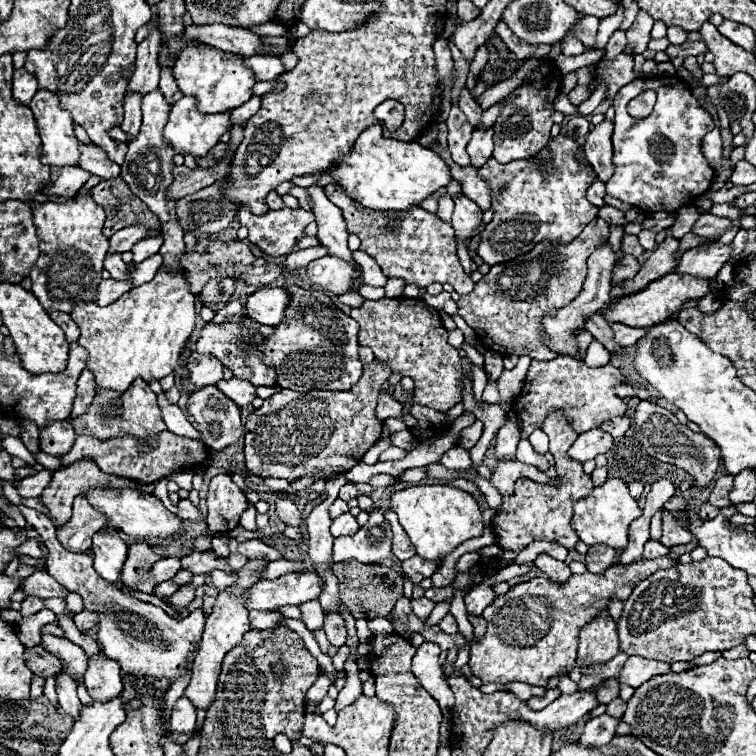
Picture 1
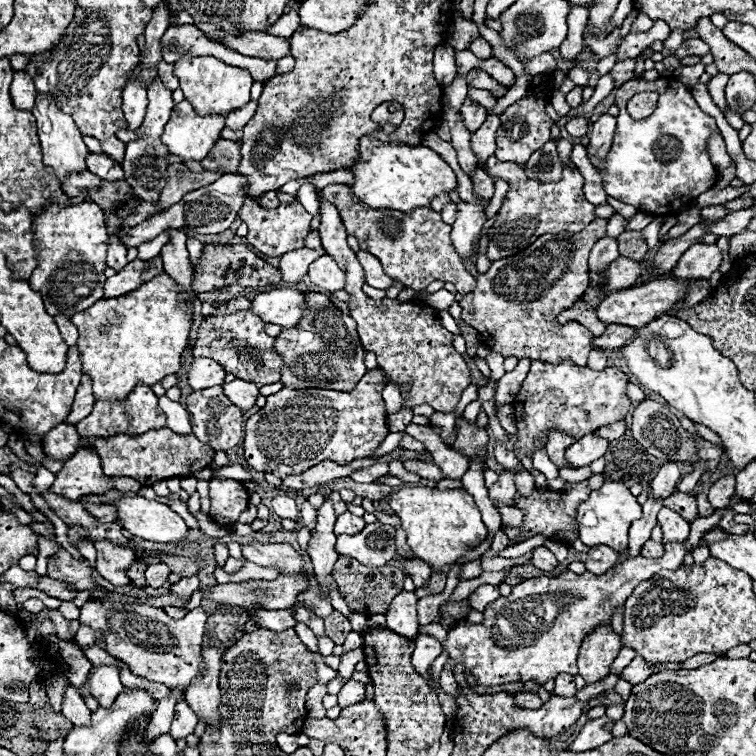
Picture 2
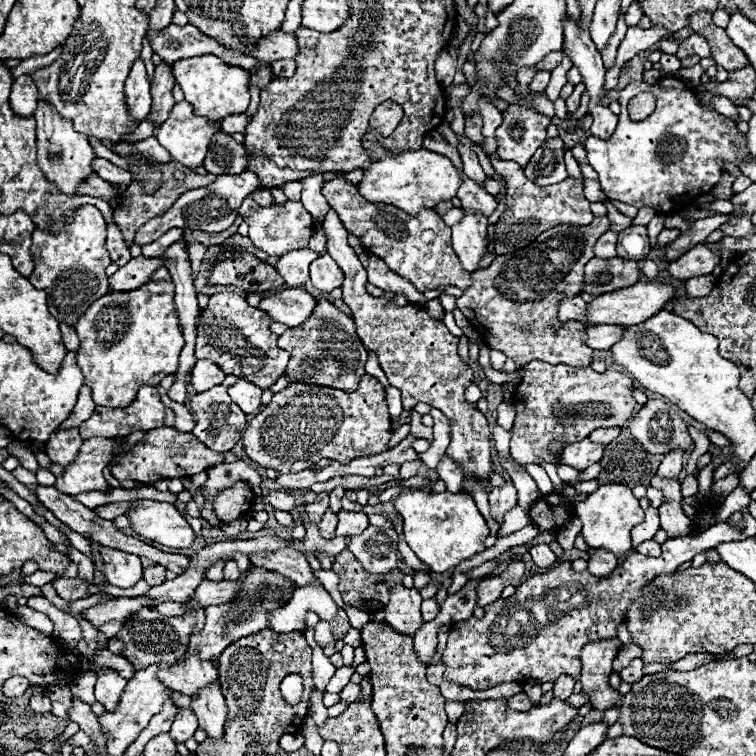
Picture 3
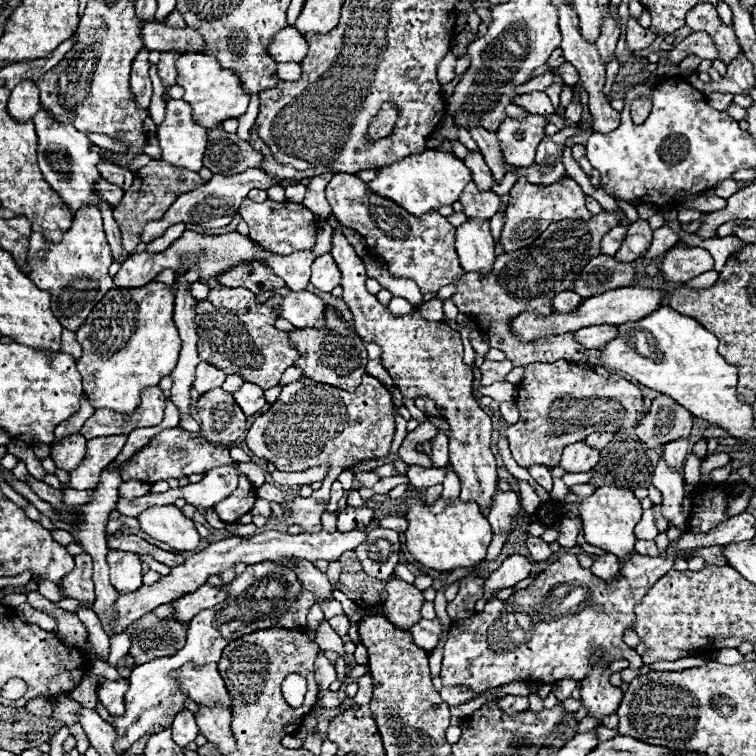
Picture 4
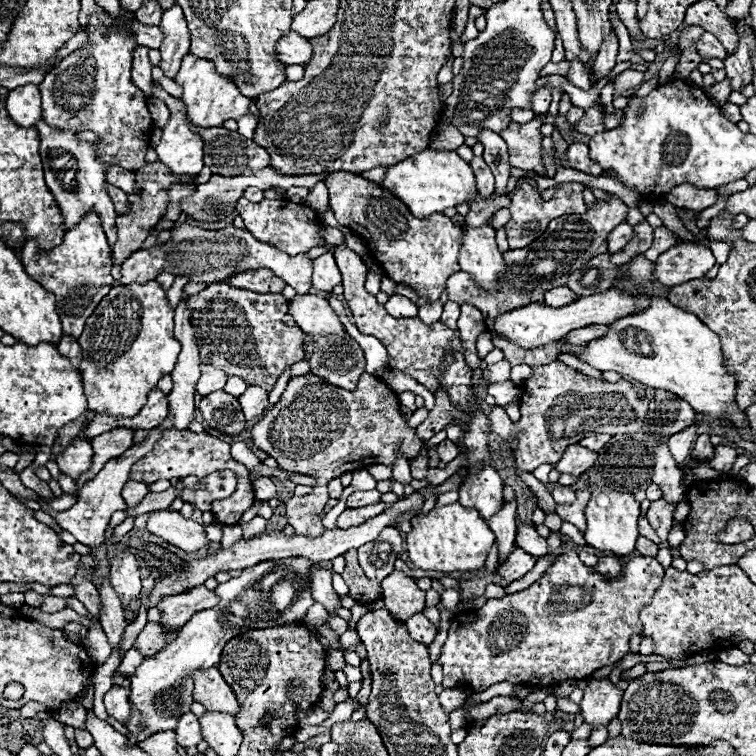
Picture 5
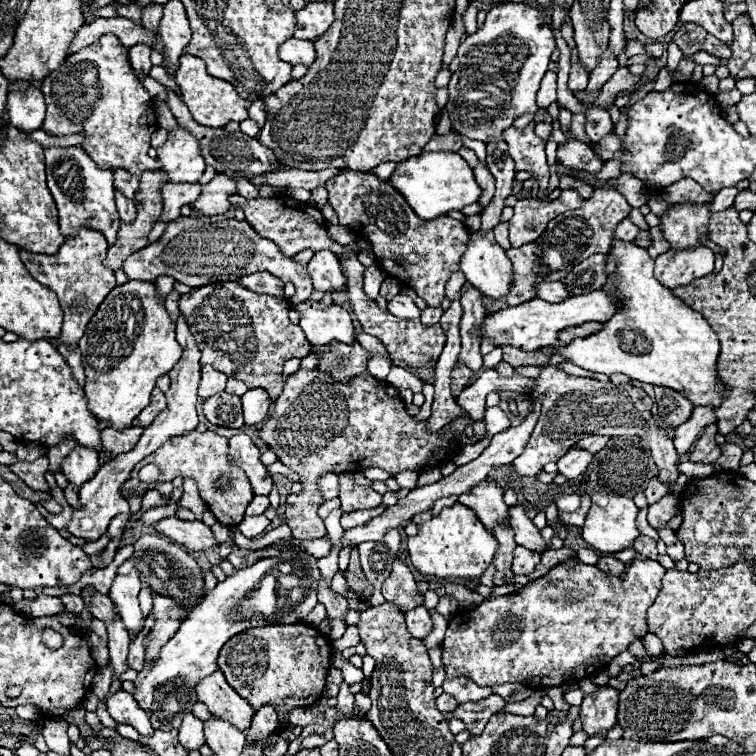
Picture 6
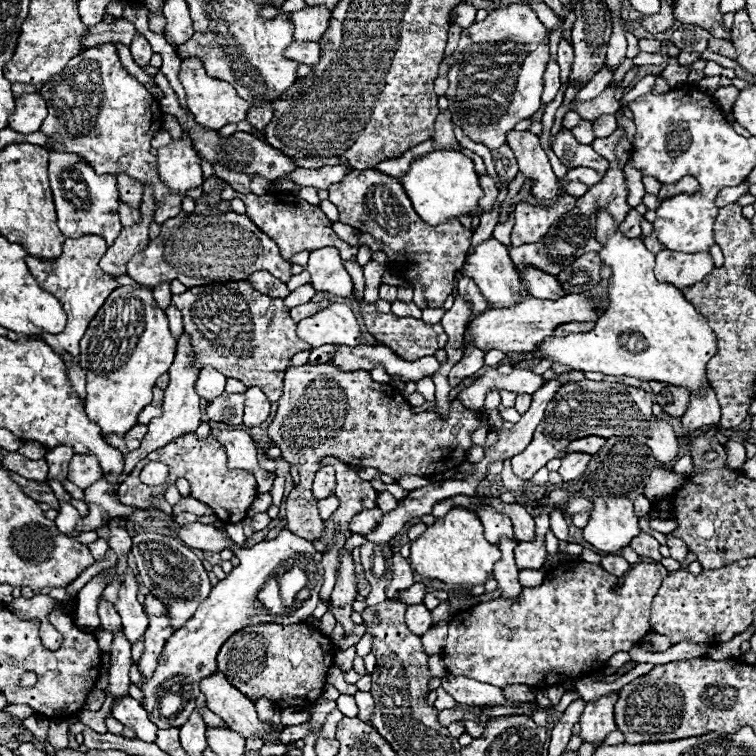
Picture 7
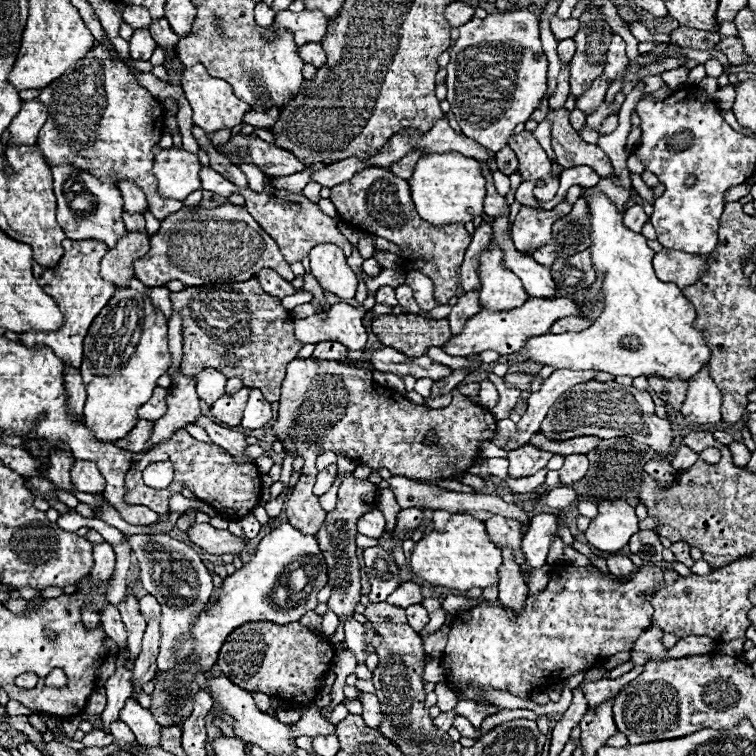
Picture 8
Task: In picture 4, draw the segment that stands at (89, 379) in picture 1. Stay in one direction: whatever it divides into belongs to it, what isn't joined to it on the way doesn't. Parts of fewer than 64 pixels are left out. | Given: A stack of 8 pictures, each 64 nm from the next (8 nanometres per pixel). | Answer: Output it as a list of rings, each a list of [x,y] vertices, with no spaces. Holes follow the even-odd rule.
[[[84,396],[80,410],[78,410],[70,420],[62,422],[62,424],[56,428],[56,440],[66,438],[66,436],[70,436],[70,434],[74,434],[74,432],[80,432],[82,424],[84,424],[92,414],[94,414],[94,408],[90,408],[90,404],[88,404],[88,400],[86,400],[86,396]]]

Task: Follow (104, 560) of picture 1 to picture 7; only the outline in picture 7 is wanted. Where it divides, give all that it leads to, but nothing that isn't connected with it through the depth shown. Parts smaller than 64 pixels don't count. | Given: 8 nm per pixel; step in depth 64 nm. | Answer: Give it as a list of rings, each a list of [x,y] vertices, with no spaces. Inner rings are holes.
[[[126,570],[124,582],[120,588],[120,596],[114,606],[122,616],[124,634],[130,640],[130,644],[136,644],[148,628],[148,616],[144,614],[142,604],[136,600],[136,590],[138,590],[136,578],[134,578],[132,570]]]

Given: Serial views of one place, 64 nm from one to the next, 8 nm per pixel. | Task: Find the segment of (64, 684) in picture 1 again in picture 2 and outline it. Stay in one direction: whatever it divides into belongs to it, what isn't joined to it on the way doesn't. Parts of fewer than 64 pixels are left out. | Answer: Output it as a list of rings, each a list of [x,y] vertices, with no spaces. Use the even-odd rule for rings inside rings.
[[[72,684],[66,686],[66,694],[64,694],[64,706],[62,706],[62,714],[72,720],[74,726],[90,726],[90,710],[84,704],[82,696],[76,692],[76,688]]]

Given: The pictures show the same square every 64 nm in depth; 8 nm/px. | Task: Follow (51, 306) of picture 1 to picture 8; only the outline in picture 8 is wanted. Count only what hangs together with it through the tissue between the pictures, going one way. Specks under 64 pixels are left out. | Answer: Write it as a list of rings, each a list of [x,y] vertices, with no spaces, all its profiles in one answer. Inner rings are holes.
[[[64,240],[64,256],[58,262],[56,268],[46,268],[42,272],[42,266],[34,262],[32,270],[34,276],[38,280],[38,284],[44,288],[46,294],[50,294],[56,302],[60,312],[64,314],[64,324],[54,330],[54,332],[24,332],[20,334],[20,342],[26,348],[36,348],[36,346],[48,346],[54,350],[54,354],[58,354],[64,362],[66,368],[80,368],[82,364],[82,340],[94,320],[94,316],[98,316],[98,312],[106,306],[106,300],[110,300],[110,296],[114,294],[114,284],[104,282],[98,270],[98,264],[102,260],[102,256],[106,254],[108,246],[102,244],[100,240]]]

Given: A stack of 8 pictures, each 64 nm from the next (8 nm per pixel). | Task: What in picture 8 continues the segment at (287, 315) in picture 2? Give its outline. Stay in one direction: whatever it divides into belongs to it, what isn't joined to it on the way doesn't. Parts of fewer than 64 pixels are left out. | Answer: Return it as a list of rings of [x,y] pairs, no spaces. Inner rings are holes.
[[[376,292],[368,294],[359,308],[338,302],[330,308],[330,314],[318,312],[308,318],[294,320],[294,334],[302,344],[318,344],[324,340],[342,342],[348,350],[366,348],[368,334],[362,326],[362,318],[376,304]]]

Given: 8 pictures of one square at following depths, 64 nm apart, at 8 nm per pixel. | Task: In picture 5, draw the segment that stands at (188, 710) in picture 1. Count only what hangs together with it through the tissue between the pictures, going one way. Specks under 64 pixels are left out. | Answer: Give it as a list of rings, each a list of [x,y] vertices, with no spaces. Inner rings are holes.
[[[188,712],[180,718],[178,722],[178,728],[176,728],[176,740],[178,744],[182,744],[184,748],[188,746],[196,746],[200,740],[202,740],[202,732],[200,732],[200,722],[198,718]]]

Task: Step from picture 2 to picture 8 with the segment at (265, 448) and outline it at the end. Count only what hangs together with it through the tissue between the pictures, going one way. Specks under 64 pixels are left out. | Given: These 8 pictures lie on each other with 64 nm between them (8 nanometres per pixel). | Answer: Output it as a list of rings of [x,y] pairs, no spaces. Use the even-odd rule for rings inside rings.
[[[294,358],[288,364],[278,404],[278,420],[274,424],[276,438],[284,444],[286,452],[290,450],[294,454],[294,458],[306,458],[302,474],[286,502],[288,522],[304,534],[316,534],[326,518],[326,512],[318,504],[318,496],[312,492],[312,478],[318,474],[318,454],[326,450],[344,452],[348,458],[364,466],[376,470],[384,466],[394,476],[438,482],[464,476],[466,470],[476,464],[482,442],[494,438],[498,424],[488,408],[470,402],[470,398],[460,394],[458,388],[452,390],[450,406],[428,408],[424,404],[412,404],[406,396],[394,392],[392,388],[378,386],[370,372],[346,366],[338,360],[318,358]],[[426,430],[436,430],[440,444],[446,448],[426,448],[422,444]]]

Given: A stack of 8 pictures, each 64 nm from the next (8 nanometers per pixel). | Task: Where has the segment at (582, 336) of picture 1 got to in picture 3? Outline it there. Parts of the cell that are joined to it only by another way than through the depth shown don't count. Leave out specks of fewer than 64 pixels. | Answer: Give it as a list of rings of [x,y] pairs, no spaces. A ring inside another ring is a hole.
[[[598,216],[582,228],[570,224],[554,226],[542,232],[526,248],[514,254],[496,256],[488,268],[472,272],[472,286],[456,298],[456,306],[482,334],[486,346],[504,352],[518,368],[530,360],[542,360],[548,364],[562,362],[586,368],[592,360],[593,349],[586,346],[585,327],[577,321],[559,327],[558,302],[562,296],[580,294],[584,266],[590,258],[594,258],[594,244],[598,236],[608,230],[610,220],[606,216]],[[524,326],[530,326],[530,330],[524,332]]]

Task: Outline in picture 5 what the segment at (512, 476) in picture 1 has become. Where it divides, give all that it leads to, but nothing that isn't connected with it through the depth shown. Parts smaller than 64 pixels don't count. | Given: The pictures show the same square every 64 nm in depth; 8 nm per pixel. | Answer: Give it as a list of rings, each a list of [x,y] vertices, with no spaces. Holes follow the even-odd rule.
[[[506,502],[504,508],[490,520],[490,530],[496,534],[496,544],[498,544],[498,564],[506,562],[506,556],[512,552],[514,536],[516,536],[516,502]]]

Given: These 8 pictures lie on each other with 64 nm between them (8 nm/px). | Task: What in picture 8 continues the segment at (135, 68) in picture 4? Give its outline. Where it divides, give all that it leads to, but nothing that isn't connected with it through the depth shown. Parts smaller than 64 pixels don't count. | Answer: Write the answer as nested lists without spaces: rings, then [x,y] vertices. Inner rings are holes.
[[[148,28],[134,30],[128,44],[130,44],[130,56],[136,58],[136,60],[150,60],[152,52],[156,50],[156,42],[152,40]]]

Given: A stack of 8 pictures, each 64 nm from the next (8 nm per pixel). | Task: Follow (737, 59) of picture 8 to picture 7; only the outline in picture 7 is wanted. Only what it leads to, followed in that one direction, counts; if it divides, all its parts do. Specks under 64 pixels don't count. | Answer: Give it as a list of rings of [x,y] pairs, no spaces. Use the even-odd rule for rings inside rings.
[[[710,38],[708,42],[708,50],[718,52],[730,60],[736,60],[736,48],[732,44],[732,40],[718,40],[718,38]]]

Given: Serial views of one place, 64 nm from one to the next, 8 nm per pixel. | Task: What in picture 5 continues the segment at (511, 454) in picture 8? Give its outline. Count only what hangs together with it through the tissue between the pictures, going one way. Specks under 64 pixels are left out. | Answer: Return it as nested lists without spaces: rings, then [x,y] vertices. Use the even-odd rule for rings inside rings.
[[[550,362],[544,366],[534,366],[534,374],[522,386],[522,418],[518,424],[512,423],[502,408],[492,408],[488,420],[490,430],[498,436],[518,436],[518,450],[514,456],[516,468],[534,472],[544,462],[556,464],[562,458],[562,452],[570,444],[580,442],[582,436],[646,432],[650,426],[648,404],[650,400],[644,396],[644,390],[632,386],[626,380],[610,384],[606,380],[584,376],[562,362]],[[656,442],[656,444],[658,444],[654,448],[656,450],[654,452],[656,454],[656,466],[654,466],[652,482],[662,488],[664,500],[678,504],[680,500],[684,500],[684,492],[686,492],[686,488],[680,486],[680,480],[684,474],[680,470],[680,466],[676,464],[674,456],[670,454],[668,444],[666,442]]]

